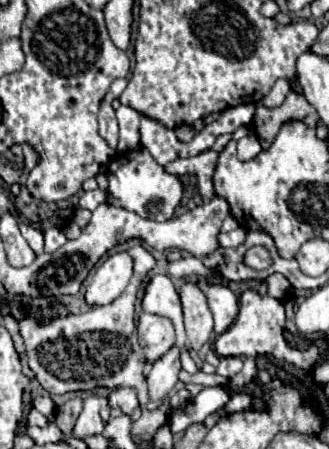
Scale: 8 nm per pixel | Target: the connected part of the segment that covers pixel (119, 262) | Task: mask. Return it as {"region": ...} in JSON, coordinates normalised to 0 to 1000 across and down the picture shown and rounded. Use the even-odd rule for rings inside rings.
{"region":[[[347,566],[334,570],[286,610],[274,637],[261,641],[261,677],[267,682],[322,682],[347,673],[377,641],[389,637],[395,619],[395,575],[389,566]]]}

